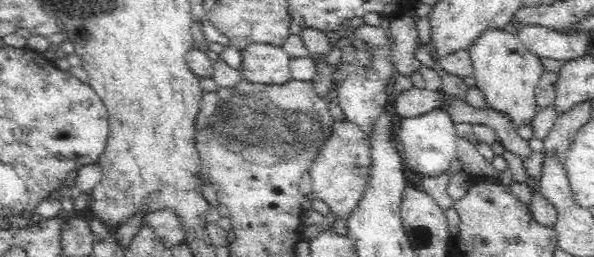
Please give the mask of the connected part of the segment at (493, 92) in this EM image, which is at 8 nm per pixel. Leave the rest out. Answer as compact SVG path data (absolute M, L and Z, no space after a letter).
M498 27L486 29L467 50L476 80L475 87L483 92L487 105L506 112L517 126L531 123L538 108L534 88L546 72L542 58L532 53L514 33Z

